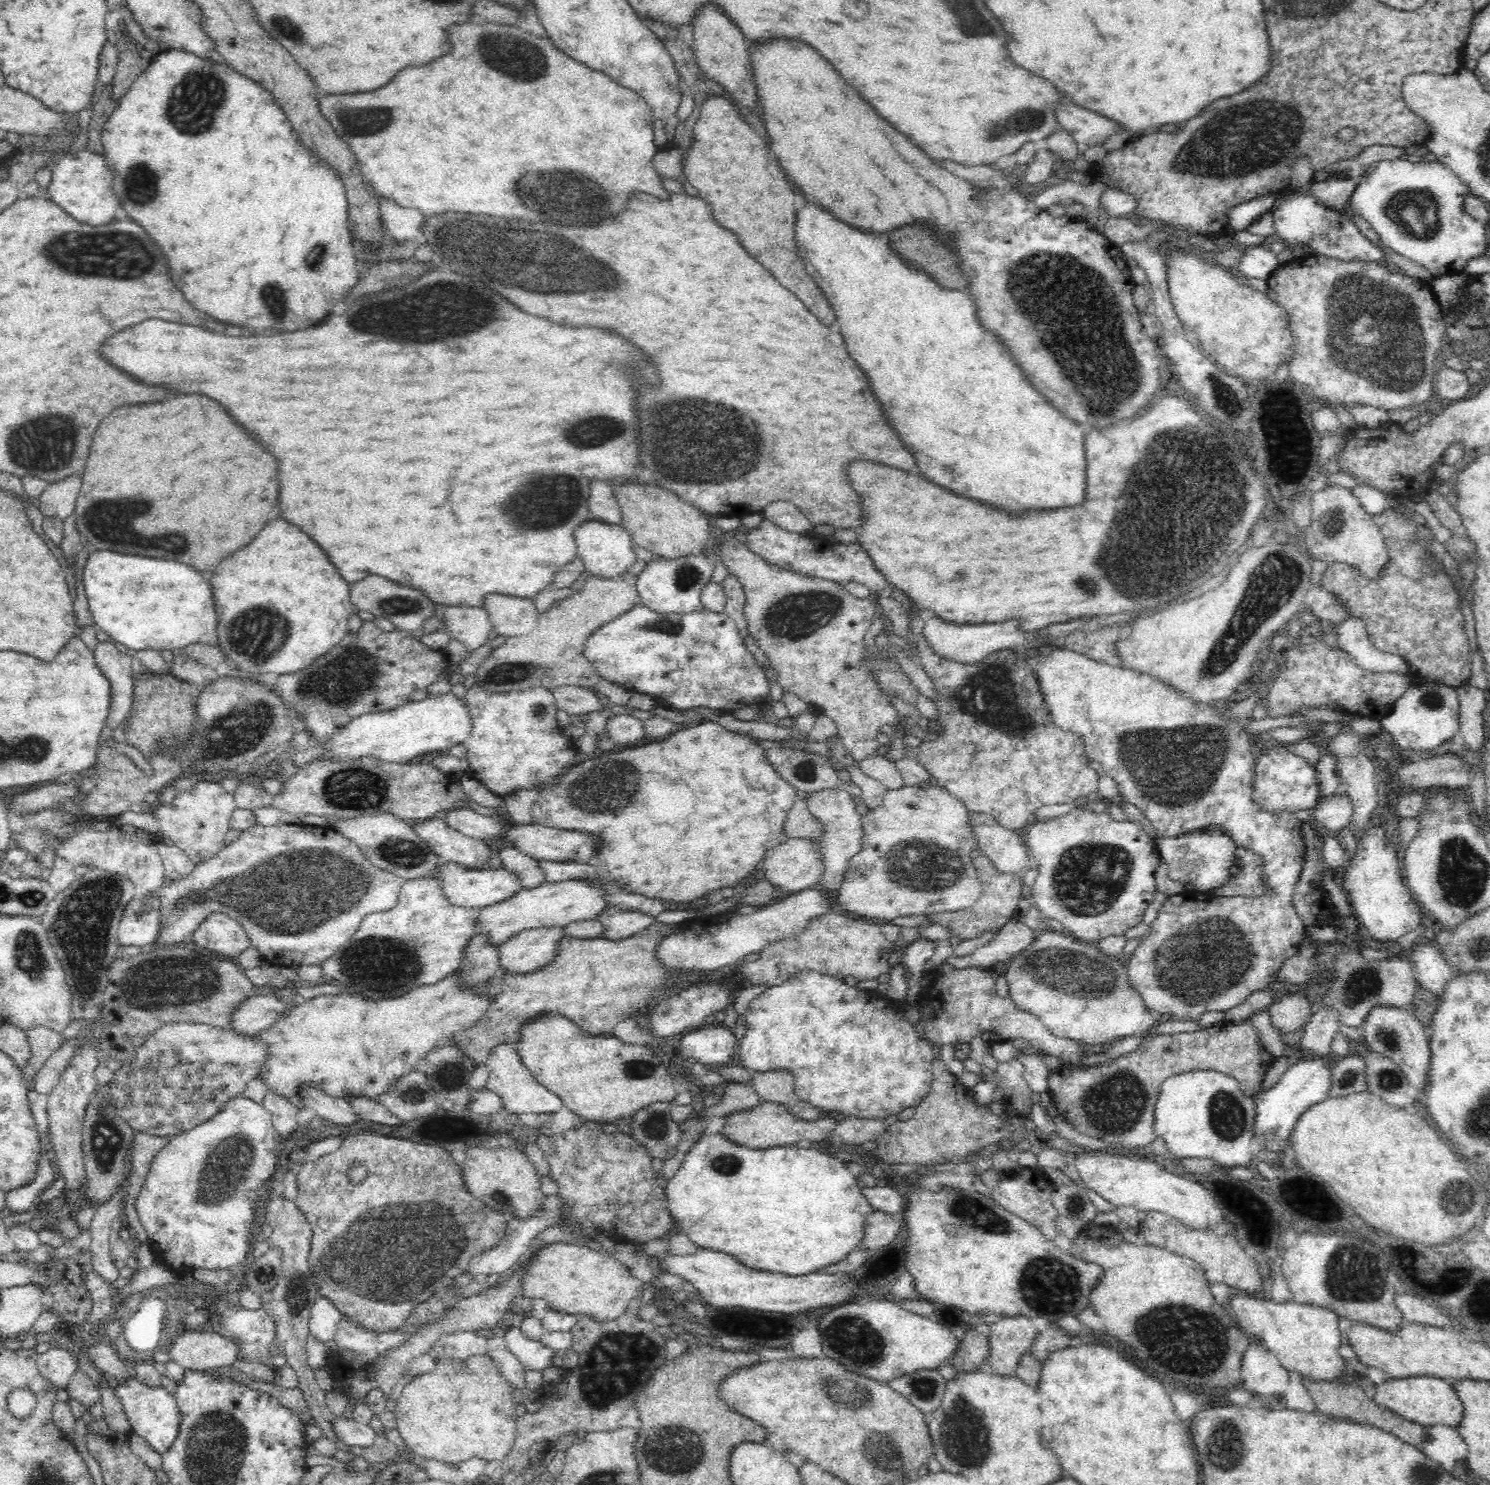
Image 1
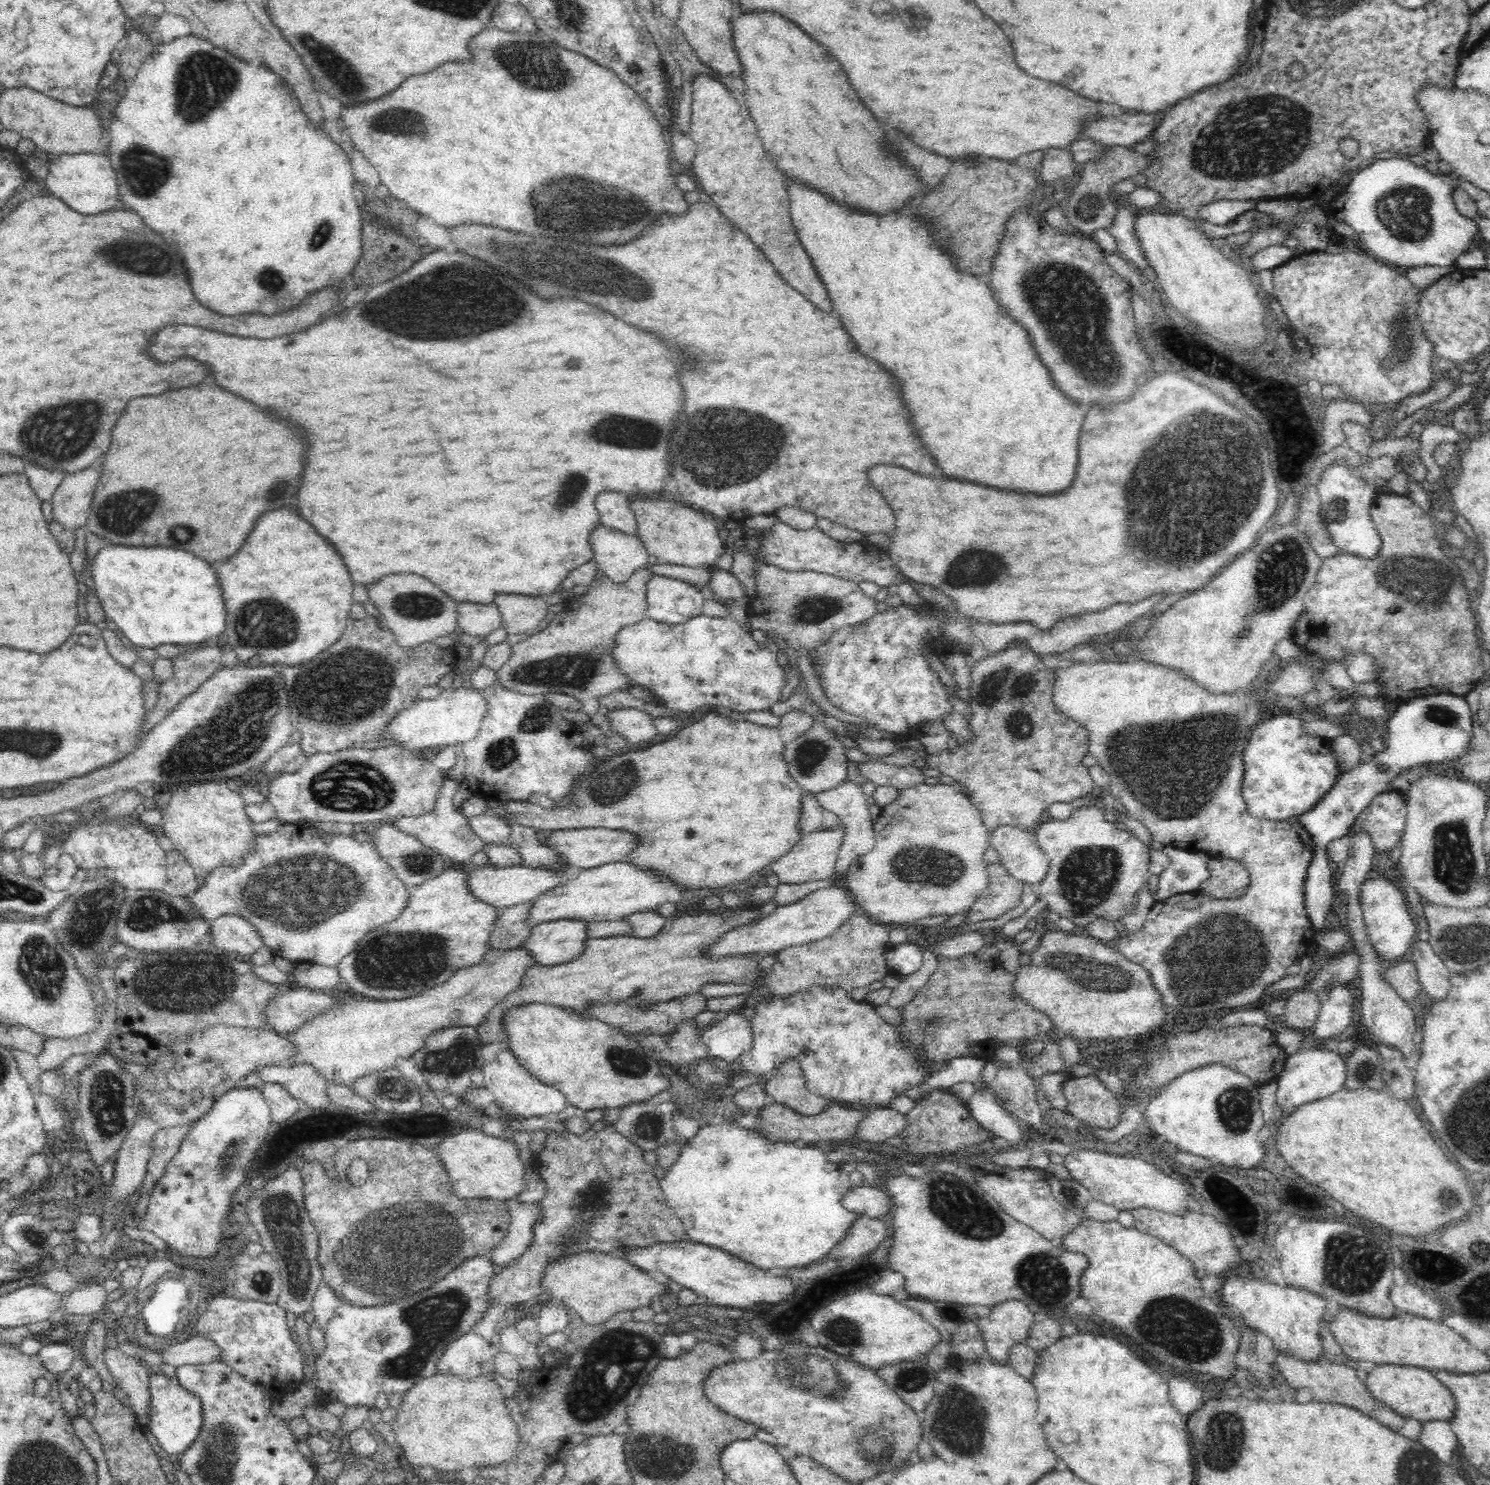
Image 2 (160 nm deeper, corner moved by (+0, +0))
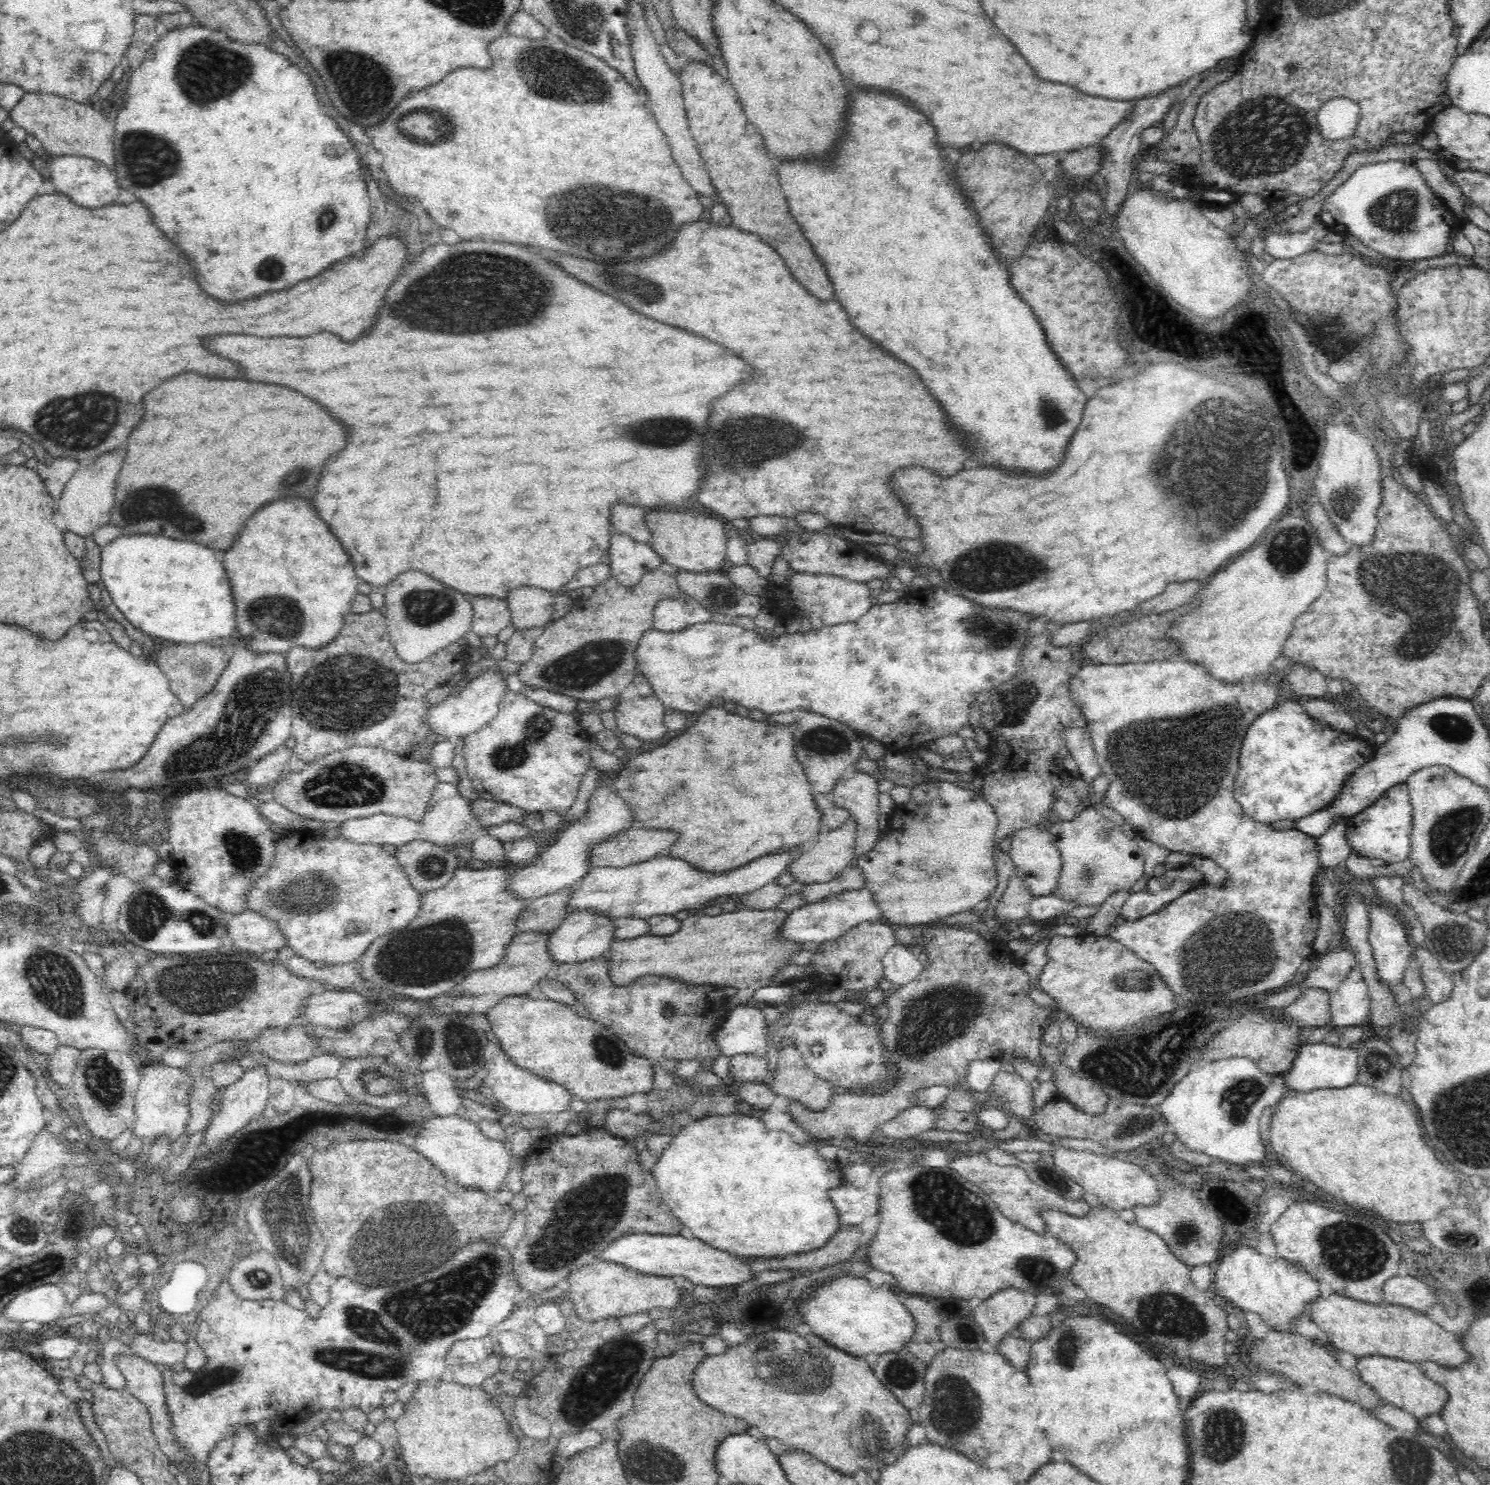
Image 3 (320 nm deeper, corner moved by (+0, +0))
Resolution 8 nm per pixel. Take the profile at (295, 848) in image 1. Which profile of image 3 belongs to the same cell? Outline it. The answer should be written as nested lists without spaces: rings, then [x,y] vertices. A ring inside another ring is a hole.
[[[291,830],[278,838],[276,842],[272,870],[268,870],[266,878],[260,878],[258,880],[258,886],[254,886],[254,890],[247,896],[249,896],[246,903],[248,910],[262,913],[263,916],[268,916],[268,918],[279,924],[279,928],[286,938],[286,946],[292,948],[294,954],[311,960],[316,964],[325,962],[328,966],[358,961],[360,956],[366,952],[366,948],[368,948],[374,940],[380,938],[380,936],[384,936],[384,934],[388,934],[388,932],[392,932],[392,930],[405,930],[408,924],[418,917],[418,912],[420,912],[420,906],[422,906],[423,900],[422,893],[413,888],[408,874],[403,870],[396,856],[388,856],[382,845],[358,844],[357,842],[344,840],[340,837],[328,839],[324,835],[317,835],[316,833]]]

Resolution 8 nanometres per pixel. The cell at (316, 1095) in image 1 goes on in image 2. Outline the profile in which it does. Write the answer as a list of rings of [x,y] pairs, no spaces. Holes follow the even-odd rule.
[[[310,1063],[263,1066],[256,1072],[264,1082],[282,1084],[294,1098],[303,1100],[312,1109],[332,1104],[322,1075]]]

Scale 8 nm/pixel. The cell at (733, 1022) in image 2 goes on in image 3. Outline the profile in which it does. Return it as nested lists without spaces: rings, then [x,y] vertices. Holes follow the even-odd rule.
[[[752,1004],[734,1007],[722,1025],[714,1032],[714,1041],[720,1045],[720,1056],[768,1054],[768,1021],[762,1010]]]

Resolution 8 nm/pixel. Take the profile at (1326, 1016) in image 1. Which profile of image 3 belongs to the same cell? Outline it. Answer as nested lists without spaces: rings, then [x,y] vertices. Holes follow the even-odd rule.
[[[1360,967],[1352,968],[1347,977],[1339,984],[1337,991],[1331,994],[1329,1025],[1340,1031],[1347,1027],[1361,1025],[1362,1020],[1370,1016],[1370,998],[1369,986],[1362,978]]]

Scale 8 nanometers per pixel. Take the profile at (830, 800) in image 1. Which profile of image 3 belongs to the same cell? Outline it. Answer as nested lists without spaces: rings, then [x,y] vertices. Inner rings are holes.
[[[856,772],[852,778],[842,779],[832,789],[830,797],[836,805],[848,809],[856,819],[855,860],[871,852],[878,841],[878,801],[877,780],[868,773]]]

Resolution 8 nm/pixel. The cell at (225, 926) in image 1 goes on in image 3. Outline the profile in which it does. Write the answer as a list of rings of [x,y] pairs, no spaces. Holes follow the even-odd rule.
[[[254,911],[240,912],[234,914],[234,919],[228,924],[227,935],[232,940],[233,944],[229,944],[230,950],[243,954],[256,954],[261,956],[268,950],[280,950],[286,947],[286,938],[274,920],[263,916],[262,913]]]

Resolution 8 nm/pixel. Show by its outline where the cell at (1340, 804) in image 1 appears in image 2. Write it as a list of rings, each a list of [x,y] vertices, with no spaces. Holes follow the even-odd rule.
[[[1450,693],[1432,694],[1432,696],[1424,696],[1420,698],[1412,698],[1401,702],[1398,708],[1393,712],[1388,721],[1388,742],[1382,751],[1375,752],[1374,756],[1364,762],[1354,766],[1353,769],[1342,773],[1336,784],[1332,786],[1332,790],[1314,806],[1298,817],[1299,823],[1310,833],[1312,841],[1314,841],[1314,857],[1309,865],[1307,880],[1305,883],[1305,905],[1308,911],[1312,927],[1319,931],[1324,928],[1327,915],[1331,907],[1335,905],[1333,897],[1334,887],[1332,886],[1332,868],[1330,868],[1330,860],[1327,856],[1326,847],[1330,842],[1337,838],[1342,838],[1348,834],[1351,826],[1356,822],[1359,814],[1382,792],[1386,791],[1386,786],[1390,782],[1394,782],[1404,770],[1410,770],[1414,766],[1422,766],[1423,764],[1442,764],[1444,762],[1452,762],[1462,758],[1464,754],[1468,754],[1470,744],[1472,744],[1473,731],[1473,713],[1470,710],[1469,703],[1466,702],[1464,696],[1451,695]]]

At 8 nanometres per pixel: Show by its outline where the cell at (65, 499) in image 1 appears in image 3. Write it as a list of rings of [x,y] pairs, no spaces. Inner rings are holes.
[[[121,447],[87,461],[80,461],[79,469],[66,483],[62,498],[57,502],[57,511],[64,517],[68,531],[84,537],[93,534],[97,528],[108,525],[110,514],[115,510],[116,480],[120,476],[124,458],[126,450],[122,450]]]

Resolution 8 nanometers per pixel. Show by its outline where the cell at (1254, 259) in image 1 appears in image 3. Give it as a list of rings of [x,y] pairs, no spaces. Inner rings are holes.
[[[1320,220],[1308,230],[1297,233],[1280,233],[1272,231],[1271,225],[1265,229],[1264,252],[1274,258],[1289,259],[1302,256],[1306,252],[1316,251],[1322,238],[1330,232]]]

